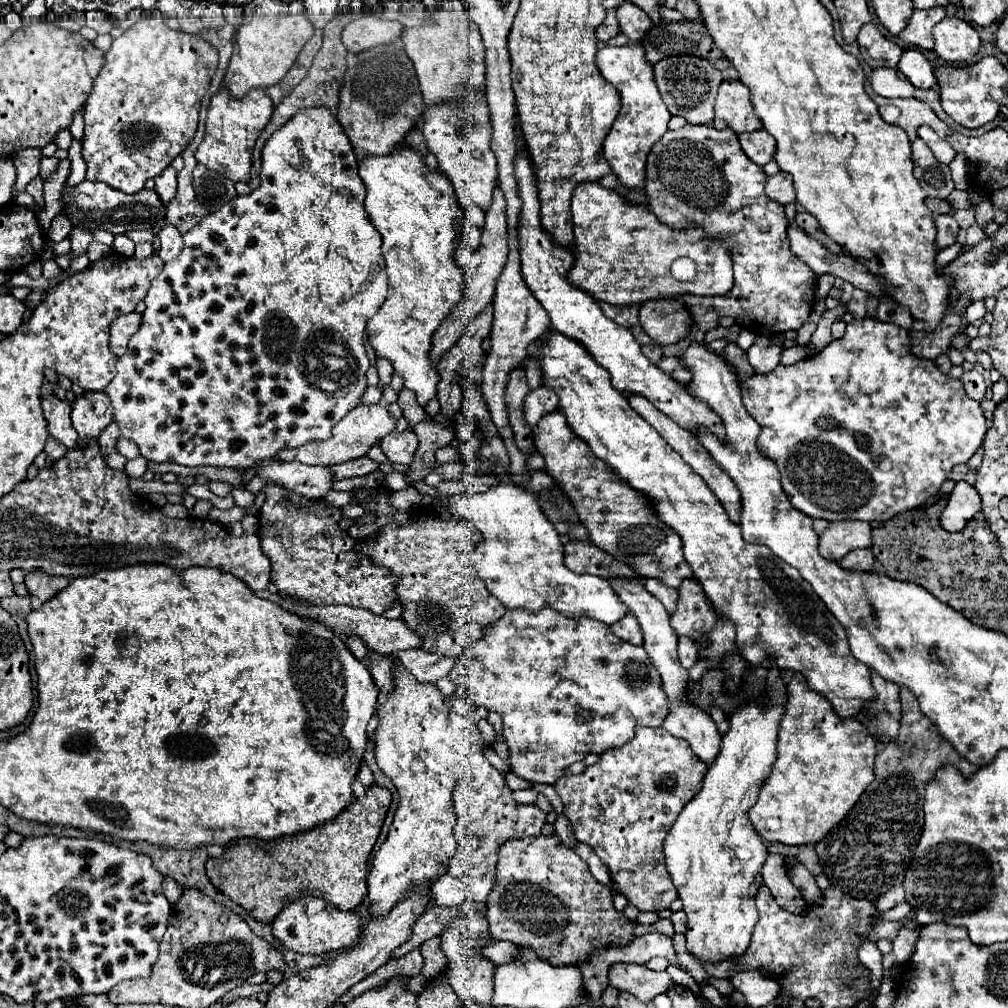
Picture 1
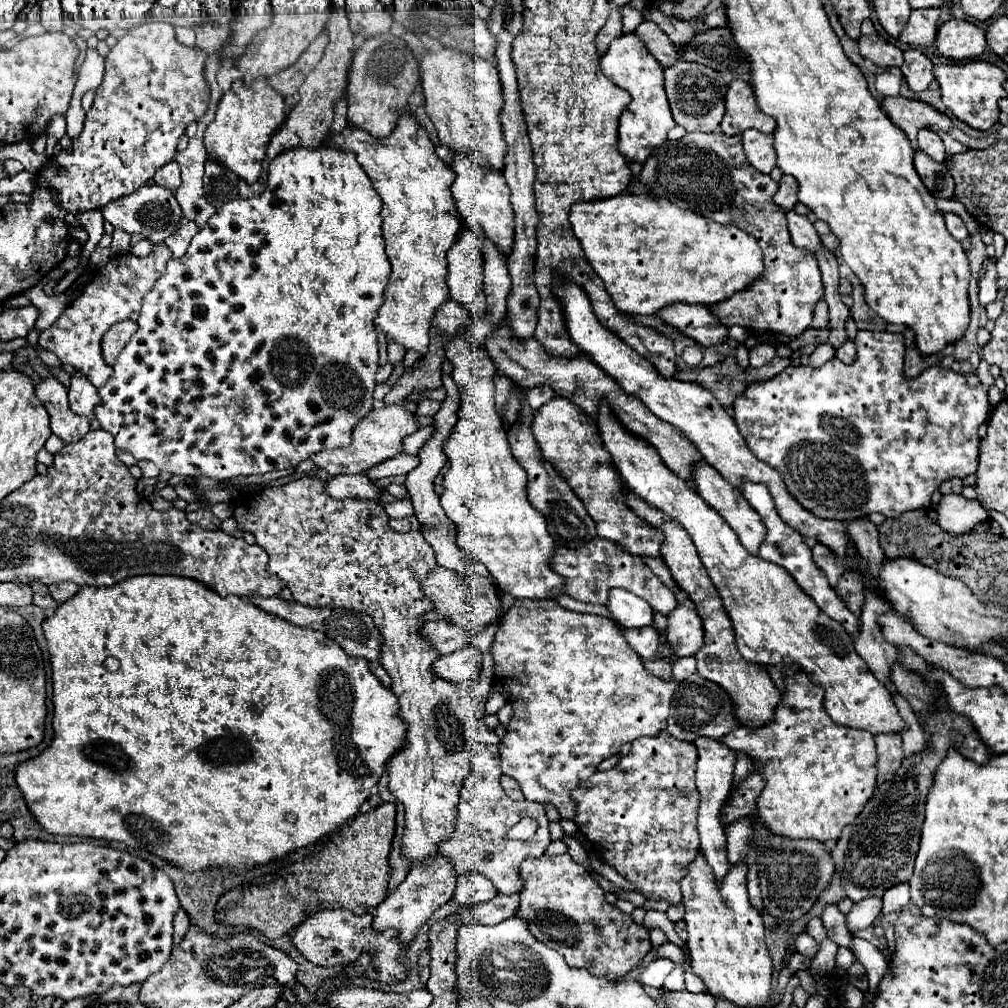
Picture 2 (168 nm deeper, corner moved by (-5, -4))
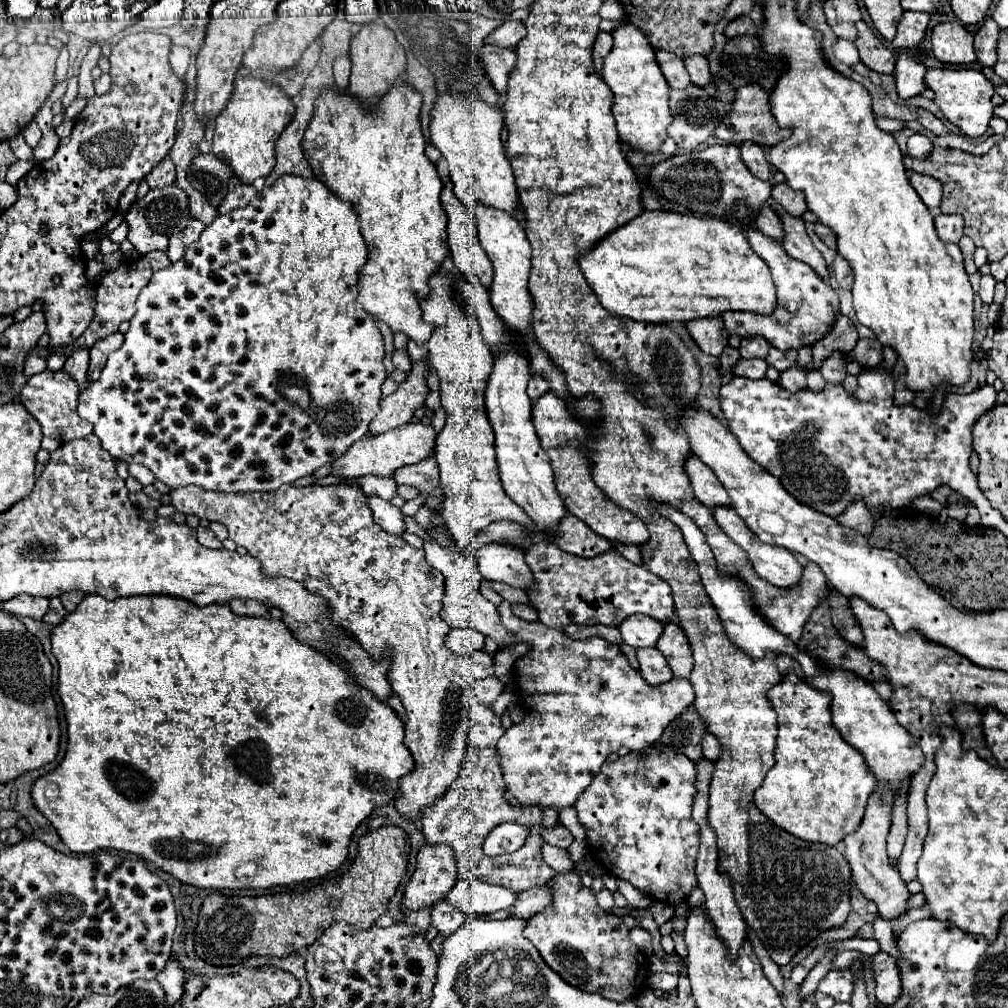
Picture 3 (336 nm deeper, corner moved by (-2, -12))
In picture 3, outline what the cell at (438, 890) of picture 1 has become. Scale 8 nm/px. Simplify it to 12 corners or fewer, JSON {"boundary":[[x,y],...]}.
{"boundary":[[459,879],[447,902],[465,916],[509,908],[511,890]]}

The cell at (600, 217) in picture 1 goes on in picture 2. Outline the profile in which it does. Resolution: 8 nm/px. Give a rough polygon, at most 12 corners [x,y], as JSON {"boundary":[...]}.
{"boundary":[[652,194],[578,202],[614,306],[712,306],[764,274],[736,226]]}

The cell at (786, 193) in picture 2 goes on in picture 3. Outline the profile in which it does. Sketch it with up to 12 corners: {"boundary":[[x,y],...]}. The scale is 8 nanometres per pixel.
{"boundary":[[777,184],[771,196],[791,216],[805,212],[805,198],[787,184]]}

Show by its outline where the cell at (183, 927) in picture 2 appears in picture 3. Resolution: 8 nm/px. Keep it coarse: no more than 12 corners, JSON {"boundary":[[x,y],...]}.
{"boundary":[[171,956],[157,974],[169,1006],[183,996],[179,958]]}

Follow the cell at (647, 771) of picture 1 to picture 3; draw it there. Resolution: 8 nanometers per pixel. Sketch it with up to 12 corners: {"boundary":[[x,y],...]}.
{"boundary":[[669,746],[603,764],[575,802],[605,872],[687,900],[695,764]]}

